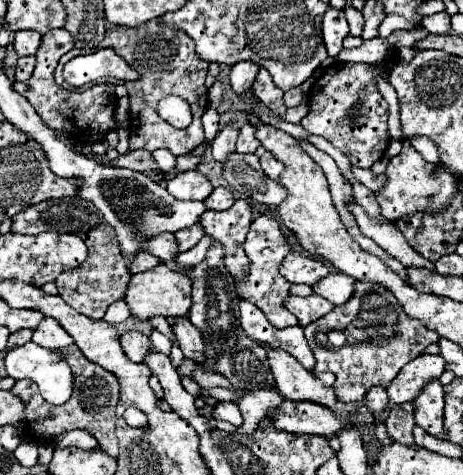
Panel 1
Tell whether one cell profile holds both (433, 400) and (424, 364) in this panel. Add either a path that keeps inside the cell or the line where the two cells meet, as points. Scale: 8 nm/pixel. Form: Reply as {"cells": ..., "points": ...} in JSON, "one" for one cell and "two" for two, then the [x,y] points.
{"cells":"two","points":[[414,401],[417,397],[419,397],[420,392],[423,392],[423,389],[429,383],[431,383],[431,381],[439,380]]}

